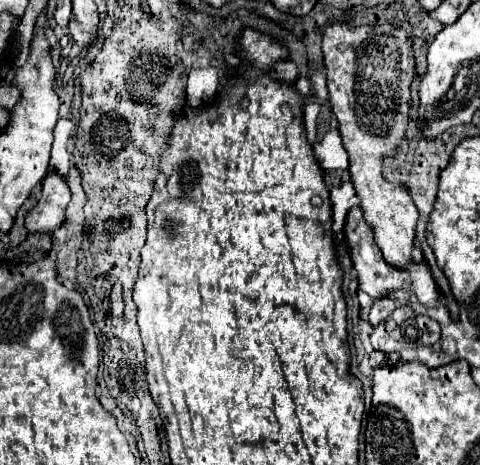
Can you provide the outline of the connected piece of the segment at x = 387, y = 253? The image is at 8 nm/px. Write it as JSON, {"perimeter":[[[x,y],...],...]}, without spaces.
{"perimeter":[[[333,24],[327,26],[323,32],[323,62],[327,74],[327,88],[331,94],[331,108],[339,122],[339,132],[343,146],[349,154],[349,172],[355,186],[355,192],[361,200],[361,208],[365,212],[367,224],[375,232],[375,242],[381,248],[385,260],[395,266],[407,266],[411,262],[413,252],[413,238],[415,238],[415,224],[419,212],[415,204],[411,204],[411,196],[407,196],[407,188],[389,184],[381,176],[381,162],[387,152],[393,152],[399,146],[399,140],[405,138],[405,128],[409,122],[409,100],[411,100],[411,80],[415,76],[415,58],[411,50],[411,40],[405,36],[401,28],[391,24],[383,26],[363,26],[351,28],[347,24]]]}

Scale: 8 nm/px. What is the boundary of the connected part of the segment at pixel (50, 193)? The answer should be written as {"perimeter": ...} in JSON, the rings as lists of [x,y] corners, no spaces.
{"perimeter":[[[51,172],[43,178],[43,192],[37,208],[25,216],[25,228],[31,234],[53,234],[65,222],[65,206],[69,204],[71,190],[63,176]]]}

